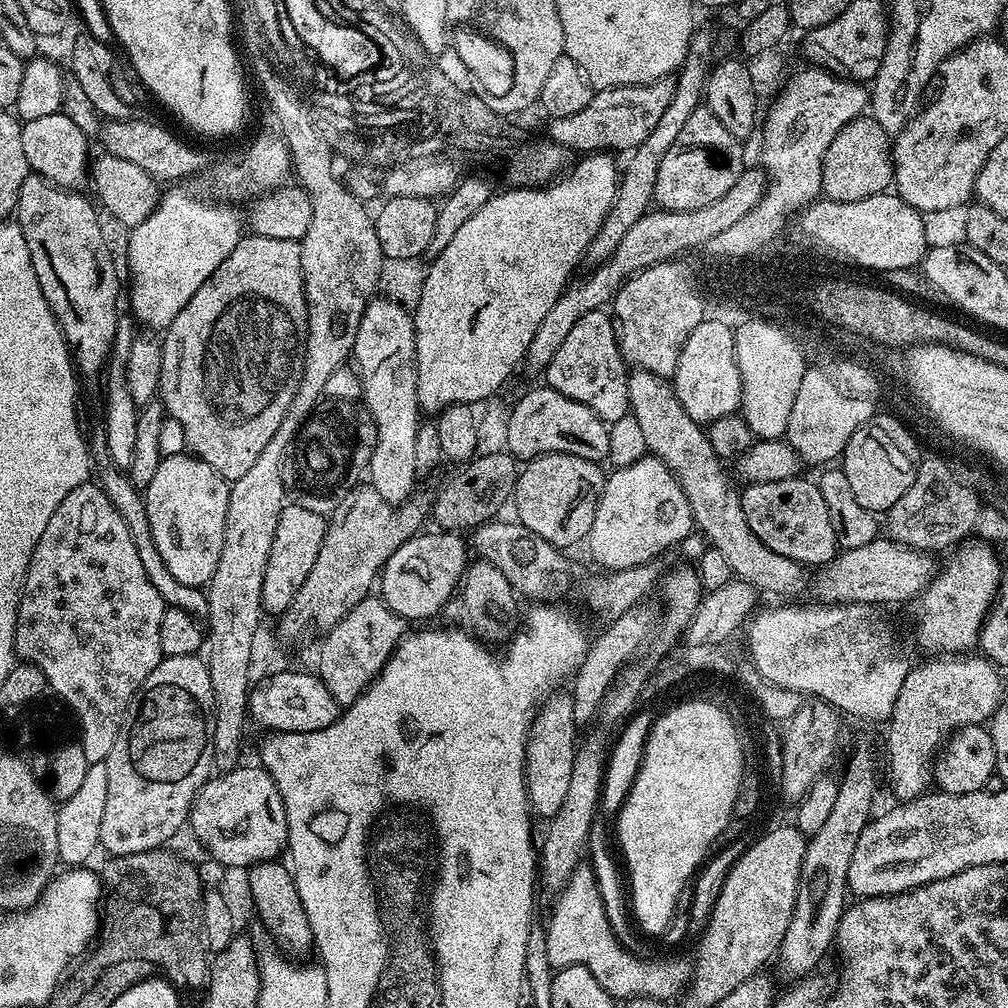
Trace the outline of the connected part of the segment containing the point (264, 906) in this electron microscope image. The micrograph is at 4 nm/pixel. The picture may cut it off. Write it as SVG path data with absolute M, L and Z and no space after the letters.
M279 859L263 860L247 869L248 892L252 895L252 902L256 906L261 922L264 923L261 924L263 931L267 932L285 953L293 952L288 954L296 958L304 958L307 957L304 955L308 951L311 953L314 948L310 922L302 906L302 898L298 898L298 890L289 865L280 863Z

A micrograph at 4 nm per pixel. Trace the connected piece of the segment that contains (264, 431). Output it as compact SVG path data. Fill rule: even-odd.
M244 234L241 235L238 246L234 246L230 258L226 258L226 262L222 262L222 266L218 266L218 270L214 270L214 274L210 274L210 278L206 278L202 286L198 286L198 294L194 294L194 298L190 298L190 302L186 302L186 306L178 310L178 318L174 318L174 322L170 322L170 326L163 329L160 346L162 378L158 393L159 403L163 404L167 415L173 416L181 424L186 434L187 451L202 462L206 462L206 466L213 468L225 480L231 482L242 478L242 474L246 474L246 470L254 466L258 454L266 450L266 442L270 442L270 438L278 434L278 426L282 426L282 418L286 418L288 407L292 404L296 393L298 365L302 360L302 337L307 327L308 303L304 297L304 275L299 243L286 238L266 238L255 234Z

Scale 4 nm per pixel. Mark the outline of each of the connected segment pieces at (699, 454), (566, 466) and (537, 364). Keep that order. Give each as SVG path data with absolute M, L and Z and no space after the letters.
M641 368L629 371L628 406L630 415L638 418L649 453L657 456L676 475L677 482L680 483L686 494L686 502L690 502L693 525L709 540L708 544L722 554L731 573L762 592L766 590L774 594L792 594L798 591L804 584L805 569L803 565L790 556L770 550L769 546L764 545L751 532L750 526L747 525L746 514L743 513L743 505L740 502L741 493L737 489L732 489L732 484L728 481L727 474L724 473L725 461L721 460L718 454L714 454L714 446L710 446L707 431L698 422L694 422L694 418L690 418L690 414L686 414L673 381L667 376L650 374Z
M551 452L545 456L537 456L529 460L519 469L516 477L516 491L514 505L516 504L515 519L525 524L538 538L546 538L556 548L569 550L575 544L583 545L588 538L588 531L594 526L594 510L598 510L598 498L604 489L606 472L597 461L578 458L574 454Z
M745 167L738 182L734 182L734 186L730 186L730 190L726 190L726 194L710 206L702 206L689 212L649 210L642 218L638 218L638 222L634 222L634 226L630 226L630 230L622 234L622 242L614 254L610 255L608 260L595 265L591 269L593 272L585 280L577 279L569 283L558 302L550 306L550 311L546 313L546 318L542 318L542 326L538 326L538 334L534 334L524 356L523 363L526 368L528 364L530 371L543 373L550 358L554 358L558 346L562 346L566 334L570 334L574 322L578 322L582 314L599 312L605 306L611 305L616 291L623 286L625 280L629 280L643 268L660 264L663 260L683 257L683 252L688 252L691 248L703 249L711 240L718 238L722 230L730 230L734 222L746 218L746 214L750 214L750 210L754 210L754 206L762 202L764 191L768 188L767 171L763 167L755 167Z

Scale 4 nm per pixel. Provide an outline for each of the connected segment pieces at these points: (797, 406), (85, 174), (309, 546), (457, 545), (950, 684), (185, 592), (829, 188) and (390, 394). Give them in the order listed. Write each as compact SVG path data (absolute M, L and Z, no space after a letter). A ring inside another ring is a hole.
M809 367L802 378L802 386L798 386L798 398L794 398L794 410L790 410L790 422L786 439L805 465L820 464L828 466L839 461L844 454L846 442L850 442L850 434L858 430L858 426L869 423L874 415L871 399L847 396L838 390L826 372L819 367Z
M63 110L54 114L46 114L42 118L34 118L21 123L22 150L26 153L29 169L43 180L49 180L59 188L80 190L90 180L90 155L88 156L89 137L85 136L70 118L66 118Z
M285 503L278 518L278 530L274 530L274 546L270 546L270 562L266 562L266 578L262 578L261 609L273 618L284 615L284 611L294 602L302 582L310 574L314 562L318 559L318 550L322 550L322 538L326 527L325 517L320 517L312 508L304 504Z
M452 530L431 531L414 535L398 546L378 577L378 592L380 588L384 605L406 622L440 614L444 604L457 595L470 563L470 548L465 537L460 537L463 535Z
M936 654L917 663L906 674L898 702L887 721L888 727L888 780L897 801L913 800L929 791L934 780L934 761L953 732L971 724L983 725L991 721L1006 688L1000 681L1001 669L980 654Z
M112 464L106 465L105 468L99 468L95 469L95 479L106 494L106 498L110 498L114 510L118 510L118 514L122 514L122 522L126 522L126 526L134 538L134 546L138 546L138 558L141 559L142 566L145 567L146 576L153 583L154 588L158 590L158 594L162 595L165 605L184 609L197 619L205 619L209 614L207 593L203 589L188 587L184 583L178 582L167 569L166 564L162 562L158 546L154 546L154 534L150 530L150 518L146 514L141 489L132 485L132 479L129 478L127 471L120 469L119 472Z
M865 114L851 120L838 134L826 150L822 166L822 192L827 199L838 202L858 202L879 192L889 191L893 183L892 140L890 133L882 130L871 115Z
M389 298L372 299L363 312L352 353L354 367L360 376L361 399L376 425L376 445L367 475L372 488L378 490L386 502L403 504L413 495L412 487L418 480L415 439L422 421L416 393L416 331L409 309Z

